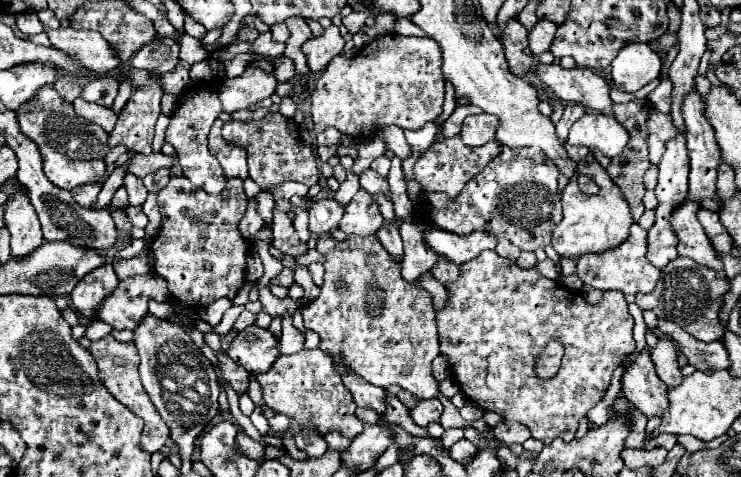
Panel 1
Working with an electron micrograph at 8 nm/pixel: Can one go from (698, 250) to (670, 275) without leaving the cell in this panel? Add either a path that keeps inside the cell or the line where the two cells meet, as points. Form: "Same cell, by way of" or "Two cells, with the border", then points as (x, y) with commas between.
Two cells, with the border (678, 257), (692, 258), (697, 264), (716, 269), (716, 275), (719, 278), (726, 279)

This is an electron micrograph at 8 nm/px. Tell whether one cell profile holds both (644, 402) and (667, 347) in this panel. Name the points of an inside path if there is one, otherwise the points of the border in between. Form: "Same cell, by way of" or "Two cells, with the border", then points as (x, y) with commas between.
Two cells, with the border (650, 349), (651, 358), (655, 361), (657, 376), (659, 376), (659, 378), (665, 383), (665, 386), (668, 386), (668, 388)

